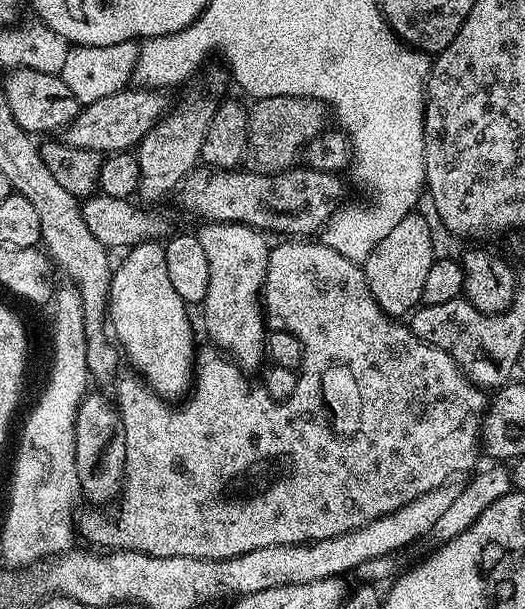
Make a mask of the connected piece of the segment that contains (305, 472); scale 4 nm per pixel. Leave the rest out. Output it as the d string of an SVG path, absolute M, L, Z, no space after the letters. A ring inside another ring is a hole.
M286 240L283 246L274 246L270 251L270 263L266 269L266 284L264 287L264 317L274 330L287 330L292 332L292 336L296 336L296 340L300 340L300 344L304 348L304 360L302 361L302 369L297 375L298 383L295 386L295 392L286 401L279 401L273 399L273 397L267 391L263 383L258 384L250 383L249 378L245 371L233 359L226 356L221 356L221 353L212 346L197 351L194 365L194 379L192 382L192 393L183 401L181 404L171 404L167 399L161 395L154 393L149 386L146 385L145 381L141 377L133 376L134 378L122 378L118 382L118 398L116 397L116 405L119 414L122 415L122 431L126 437L126 476L124 479L124 485L120 497L117 499L118 502L118 518L102 518L101 509L90 508L86 515L79 517L76 522L76 530L79 535L82 534L91 542L91 547L94 548L105 548L107 551L113 552L115 550L139 550L142 554L151 554L153 558L197 558L197 559L211 559L221 560L228 558L240 557L244 553L250 553L254 549L268 549L270 547L288 547L297 546L299 544L313 543L320 541L323 538L336 537L342 533L348 533L350 530L356 529L358 526L364 526L369 522L375 521L376 519L388 514L390 512L396 512L398 508L404 504L408 504L416 500L418 496L424 496L428 492L433 490L443 489L447 485L446 482L449 478L454 478L457 474L469 475L471 471L475 469L474 465L478 462L478 450L480 454L480 431L484 425L484 415L488 409L488 398L484 393L481 386L475 386L465 374L462 373L461 367L458 366L457 362L452 360L452 356L448 356L440 348L435 346L429 346L427 342L421 342L414 333L411 332L409 325L400 323L401 321L395 320L391 315L385 314L382 309L378 306L378 302L372 296L372 292L368 288L366 283L366 276L363 267L357 262L351 262L350 259L340 256L340 252L336 252L332 248L328 248L324 244L319 244L314 240ZM350 390L358 390L358 478L362 478L362 486L358 486L358 478L354 478L354 474L334 474L334 470L338 470L338 466L334 466L334 462L330 462L330 434L326 434L326 418L330 418L330 404L338 404L340 402L340 396Z

